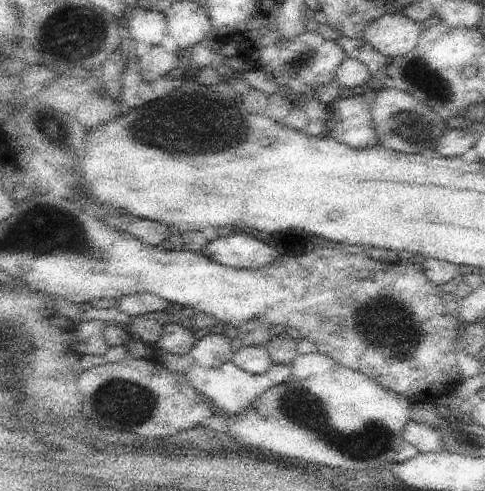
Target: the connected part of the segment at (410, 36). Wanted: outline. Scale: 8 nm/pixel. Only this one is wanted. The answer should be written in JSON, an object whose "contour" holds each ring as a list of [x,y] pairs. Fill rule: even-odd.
{"contour":[[[386,13],[364,29],[364,40],[387,57],[411,53],[418,44],[424,27],[402,13]]]}

